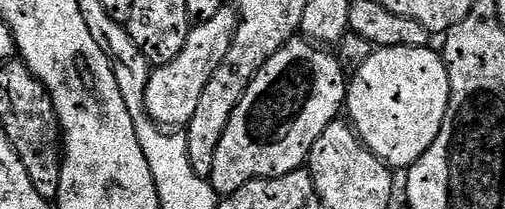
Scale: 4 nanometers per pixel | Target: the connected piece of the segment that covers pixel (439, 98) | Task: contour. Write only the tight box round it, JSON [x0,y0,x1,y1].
[345,47,451,171]

